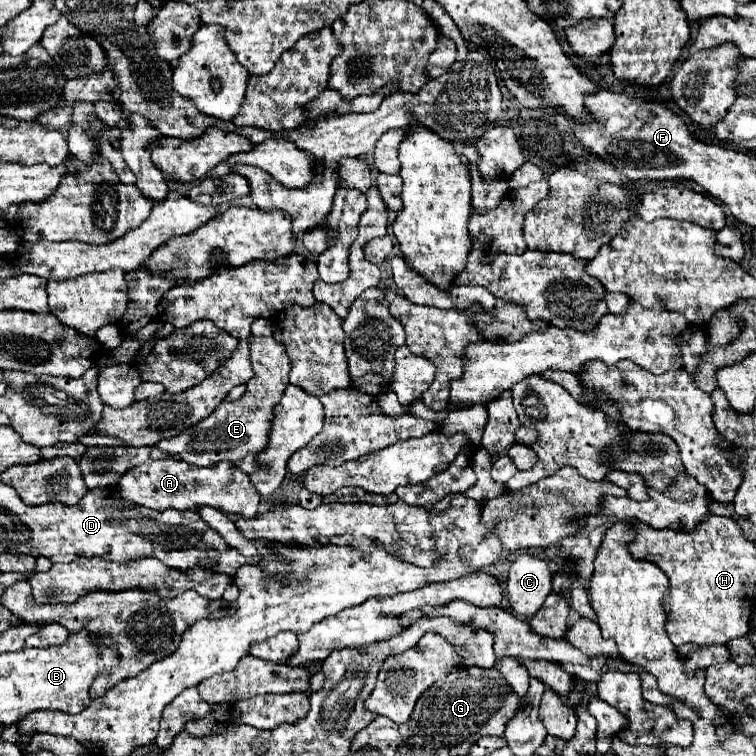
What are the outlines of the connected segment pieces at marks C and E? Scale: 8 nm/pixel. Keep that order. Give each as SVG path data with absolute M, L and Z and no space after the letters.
M530 551L518 555L510 565L506 591L514 615L532 617L552 591L552 573L546 561Z
M248 337L254 377L246 383L246 393L238 401L222 401L202 423L188 427L182 435L162 439L156 443L160 451L178 455L182 461L196 467L210 467L220 461L230 461L252 473L256 469L256 455L268 445L268 431L274 405L280 403L282 391L288 385L290 359L284 347L274 337Z

